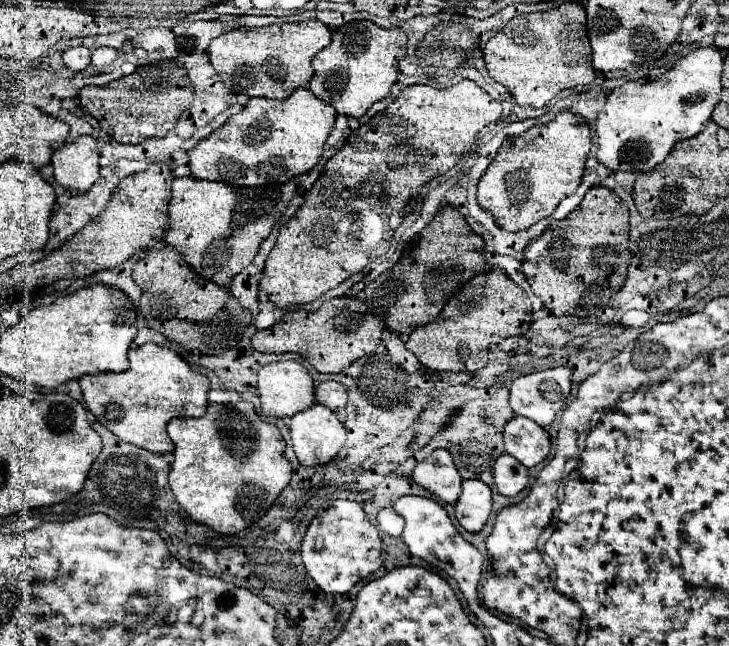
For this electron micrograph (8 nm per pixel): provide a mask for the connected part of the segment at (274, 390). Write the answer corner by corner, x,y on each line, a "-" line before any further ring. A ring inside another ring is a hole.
295,360
287,362
273,362
267,364
259,370
259,382
257,382
257,392
261,400
261,412
265,416
293,416
301,410
307,410
315,402
315,384
309,376
309,372

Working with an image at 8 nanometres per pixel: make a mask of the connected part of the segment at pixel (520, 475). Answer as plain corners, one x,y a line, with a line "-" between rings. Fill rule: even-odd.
501,454
493,466
497,490
503,496
517,496
527,486
527,468
509,454

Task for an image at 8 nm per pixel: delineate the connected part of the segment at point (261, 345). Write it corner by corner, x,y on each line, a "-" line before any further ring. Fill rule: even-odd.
341,296
327,300
317,312
287,312
273,328
259,330
251,346
259,352
297,352
307,358
315,370
331,374
343,372
357,358
371,354
381,344
383,330
383,318
373,314
361,300

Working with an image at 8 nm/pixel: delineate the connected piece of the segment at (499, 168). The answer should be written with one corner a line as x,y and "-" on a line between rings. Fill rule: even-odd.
563,110
551,122
537,124
519,136
507,136
503,140
497,156
493,158
493,162
489,164
489,168
485,170
485,174
481,176
481,180
477,184
477,202
485,210
493,212
493,216
501,228
513,230
513,232
527,230
541,218
551,216
555,206
565,196
571,196
577,190
577,186
581,184
581,178
585,174
585,162
587,162
591,144
593,144
591,126
581,116
573,114
571,110

